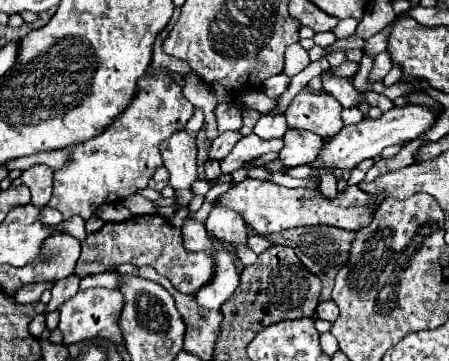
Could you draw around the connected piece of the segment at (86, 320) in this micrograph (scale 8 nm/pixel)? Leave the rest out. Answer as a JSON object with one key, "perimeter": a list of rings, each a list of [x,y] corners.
{"perimeter":[[[95,287],[95,289],[85,289],[85,291],[77,291],[77,295],[73,295],[69,301],[65,301],[57,311],[59,311],[59,329],[63,333],[63,345],[71,345],[71,343],[81,343],[85,339],[107,339],[113,345],[125,345],[121,329],[117,325],[121,309],[123,309],[125,297],[119,291],[113,289],[103,289],[103,287]]]}

